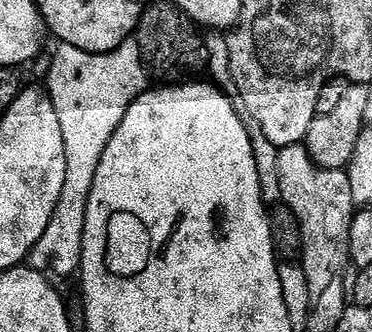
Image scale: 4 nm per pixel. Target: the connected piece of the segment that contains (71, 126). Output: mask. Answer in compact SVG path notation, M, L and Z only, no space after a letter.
M127 39L108 53L87 53L63 43L57 48L45 84L63 133L65 188L61 188L61 200L57 200L49 228L41 232L29 255L29 265L52 280L67 278L82 267L85 212L89 208L89 192L93 192L93 179L97 177L97 164L101 164L101 156L125 112L149 86L149 71L134 39Z

